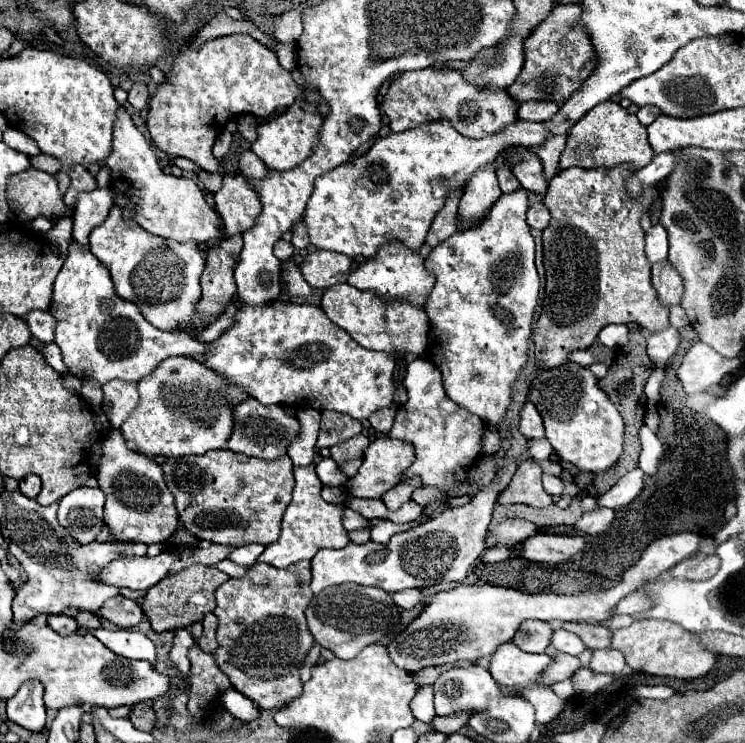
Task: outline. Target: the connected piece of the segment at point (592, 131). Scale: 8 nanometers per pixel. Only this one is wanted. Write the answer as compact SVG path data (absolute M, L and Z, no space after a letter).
M605 101L593 107L575 127L571 127L567 137L567 147L561 153L559 171L569 167L583 167L583 169L611 169L619 165L627 165L631 171L639 171L653 159L651 145L647 141L647 127L639 123L639 119L627 113L619 103Z

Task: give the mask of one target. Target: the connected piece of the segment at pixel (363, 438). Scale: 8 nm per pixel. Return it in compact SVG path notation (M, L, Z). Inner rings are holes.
M359 433L359 435L355 435L353 439L331 447L331 457L333 457L337 463L345 463L345 461L349 461L349 459L353 459L353 457L361 457L363 451L367 449L367 445L369 445L367 435Z

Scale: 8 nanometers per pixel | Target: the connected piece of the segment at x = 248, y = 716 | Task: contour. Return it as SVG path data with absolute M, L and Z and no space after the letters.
M227 689L221 695L221 707L243 723L253 721L259 715L259 709L253 705L253 701L247 699L245 695L239 695L239 691L235 689Z

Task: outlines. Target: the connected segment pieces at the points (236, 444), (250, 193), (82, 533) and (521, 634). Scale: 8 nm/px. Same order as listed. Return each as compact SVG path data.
M253 397L239 403L233 411L233 433L229 437L227 449L235 453L243 453L247 457L259 457L259 459L277 459L279 455L285 455L289 443L295 439L299 431L299 421L283 411L279 405L263 407Z
M235 173L223 177L223 187L215 193L215 209L221 215L225 235L229 237L253 227L257 215L261 213L261 203L255 189L247 185L245 177Z
M77 487L59 501L57 521L71 531L77 543L91 543L105 527L103 503L105 495L99 487Z
M523 621L513 637L513 643L527 653L547 653L551 645L551 623L545 621Z

